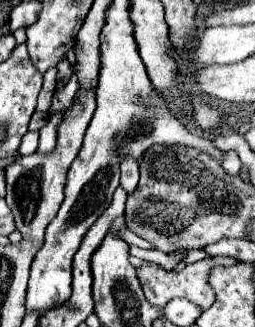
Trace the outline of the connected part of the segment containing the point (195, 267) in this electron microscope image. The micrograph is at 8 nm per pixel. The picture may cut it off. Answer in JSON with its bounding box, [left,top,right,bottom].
[136,256,238,310]

